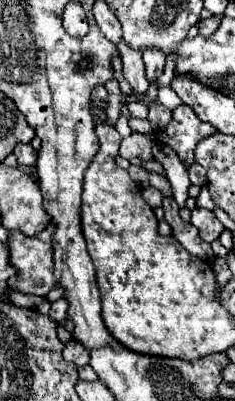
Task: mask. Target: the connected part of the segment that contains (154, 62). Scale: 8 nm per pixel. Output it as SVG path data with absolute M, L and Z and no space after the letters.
M151 50L143 54L143 60L145 60L145 68L147 68L147 78L149 80L155 80L163 74L163 66L165 66L165 54L163 52L157 52L157 50Z

